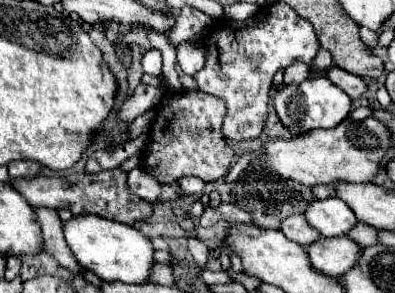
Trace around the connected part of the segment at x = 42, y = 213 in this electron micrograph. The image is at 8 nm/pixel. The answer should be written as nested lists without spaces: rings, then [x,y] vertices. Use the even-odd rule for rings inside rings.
[[[37,208],[37,218],[43,230],[43,238],[45,238],[45,250],[67,270],[75,272],[75,274],[83,274],[85,268],[81,268],[81,264],[77,262],[77,258],[73,256],[73,252],[69,250],[65,236],[63,236],[63,228],[61,228],[61,220],[57,210],[51,208]]]

